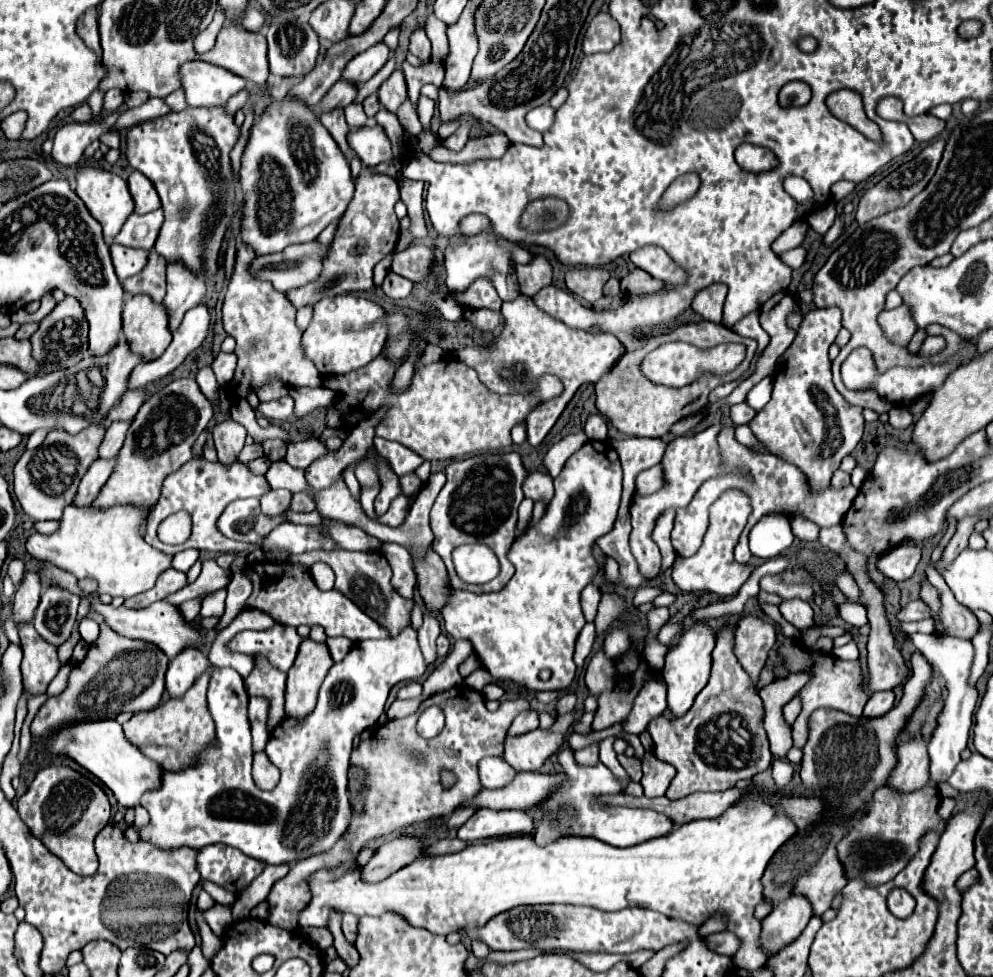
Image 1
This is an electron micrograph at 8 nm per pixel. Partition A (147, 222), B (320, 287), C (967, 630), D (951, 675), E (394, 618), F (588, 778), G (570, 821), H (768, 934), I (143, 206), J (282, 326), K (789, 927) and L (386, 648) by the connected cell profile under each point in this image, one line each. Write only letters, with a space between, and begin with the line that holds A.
A
B
C
D
E
F G
H K
I
J
L

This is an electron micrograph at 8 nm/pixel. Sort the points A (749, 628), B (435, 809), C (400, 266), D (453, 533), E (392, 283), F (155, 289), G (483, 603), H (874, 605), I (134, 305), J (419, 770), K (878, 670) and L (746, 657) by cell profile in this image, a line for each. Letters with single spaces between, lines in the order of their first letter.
A L
B J
C
D
E
F
G
H K
I

